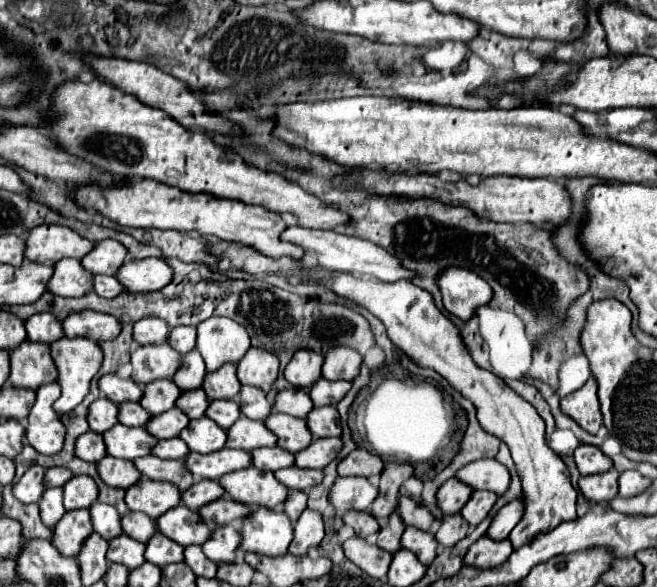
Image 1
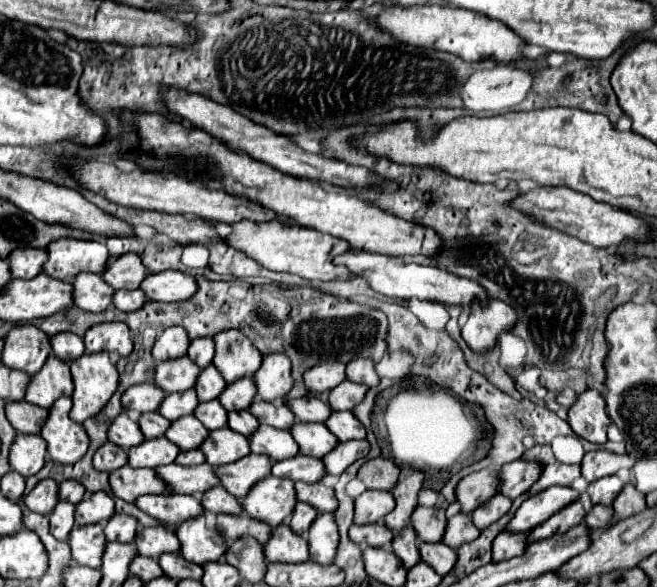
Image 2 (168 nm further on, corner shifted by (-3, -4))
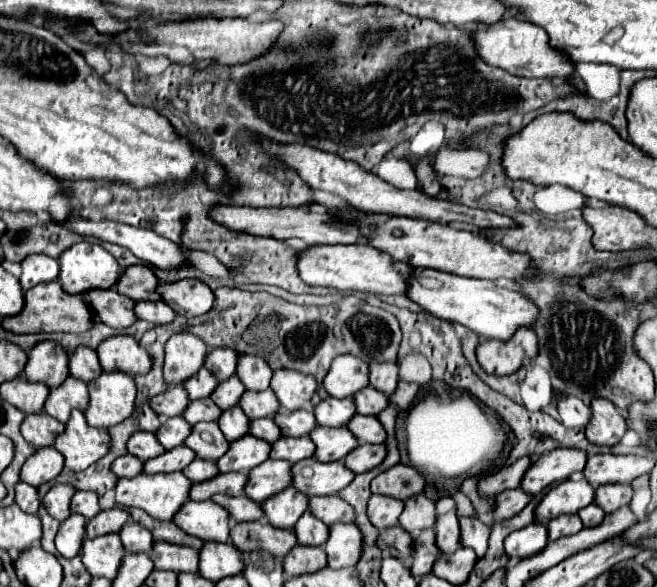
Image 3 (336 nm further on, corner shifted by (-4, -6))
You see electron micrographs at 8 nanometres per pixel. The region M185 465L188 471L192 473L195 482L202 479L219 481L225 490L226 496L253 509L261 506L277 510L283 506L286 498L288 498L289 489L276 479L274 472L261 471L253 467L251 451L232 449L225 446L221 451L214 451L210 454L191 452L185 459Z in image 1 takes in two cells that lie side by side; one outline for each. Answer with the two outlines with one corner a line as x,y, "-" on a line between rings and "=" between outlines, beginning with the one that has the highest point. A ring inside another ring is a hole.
224,447
210,454
191,452
185,459
186,468
192,473
195,482
202,479
219,481
228,473
253,466
251,451
=
253,466
228,473
221,477
219,483
226,496
253,509
259,506
280,509
289,493
289,489
276,479
274,472
261,471

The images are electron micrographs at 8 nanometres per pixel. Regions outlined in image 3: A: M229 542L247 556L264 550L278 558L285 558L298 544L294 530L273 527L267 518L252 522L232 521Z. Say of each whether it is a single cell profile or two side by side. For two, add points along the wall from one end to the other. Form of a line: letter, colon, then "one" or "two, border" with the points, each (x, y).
A: one

